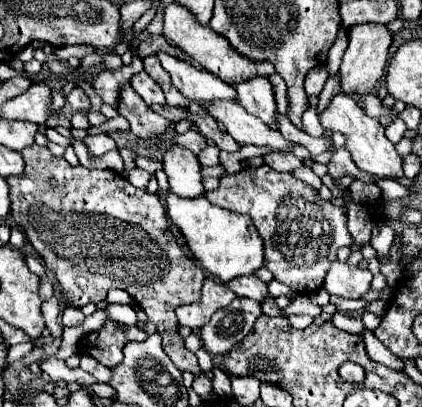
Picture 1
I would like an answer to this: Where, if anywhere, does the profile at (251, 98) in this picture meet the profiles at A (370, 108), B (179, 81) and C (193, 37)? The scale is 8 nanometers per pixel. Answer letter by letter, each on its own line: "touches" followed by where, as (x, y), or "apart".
A: apart
B: touches (235, 91)
C: touches (250, 78)

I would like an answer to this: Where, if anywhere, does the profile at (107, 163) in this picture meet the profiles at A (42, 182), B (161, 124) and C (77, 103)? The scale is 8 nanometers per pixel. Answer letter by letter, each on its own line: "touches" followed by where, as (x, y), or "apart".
A: touches (100, 169)
B: apart
C: apart

